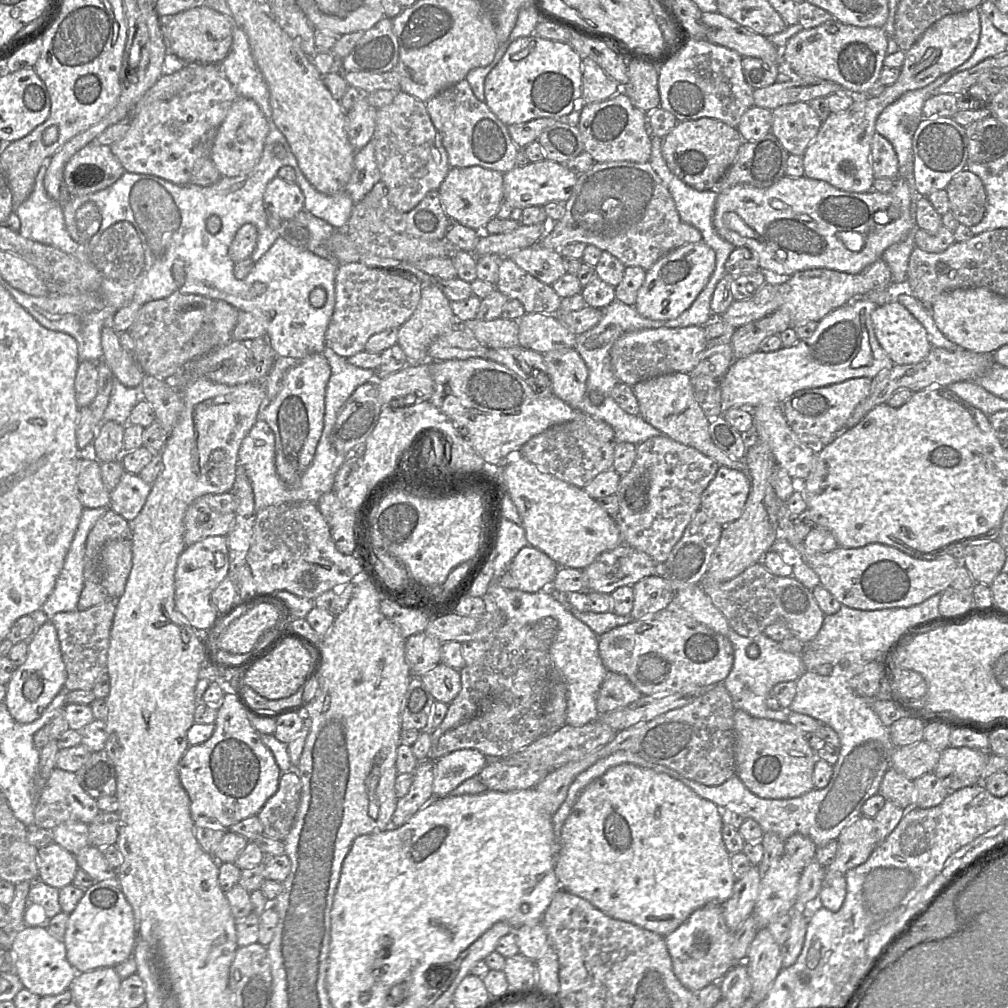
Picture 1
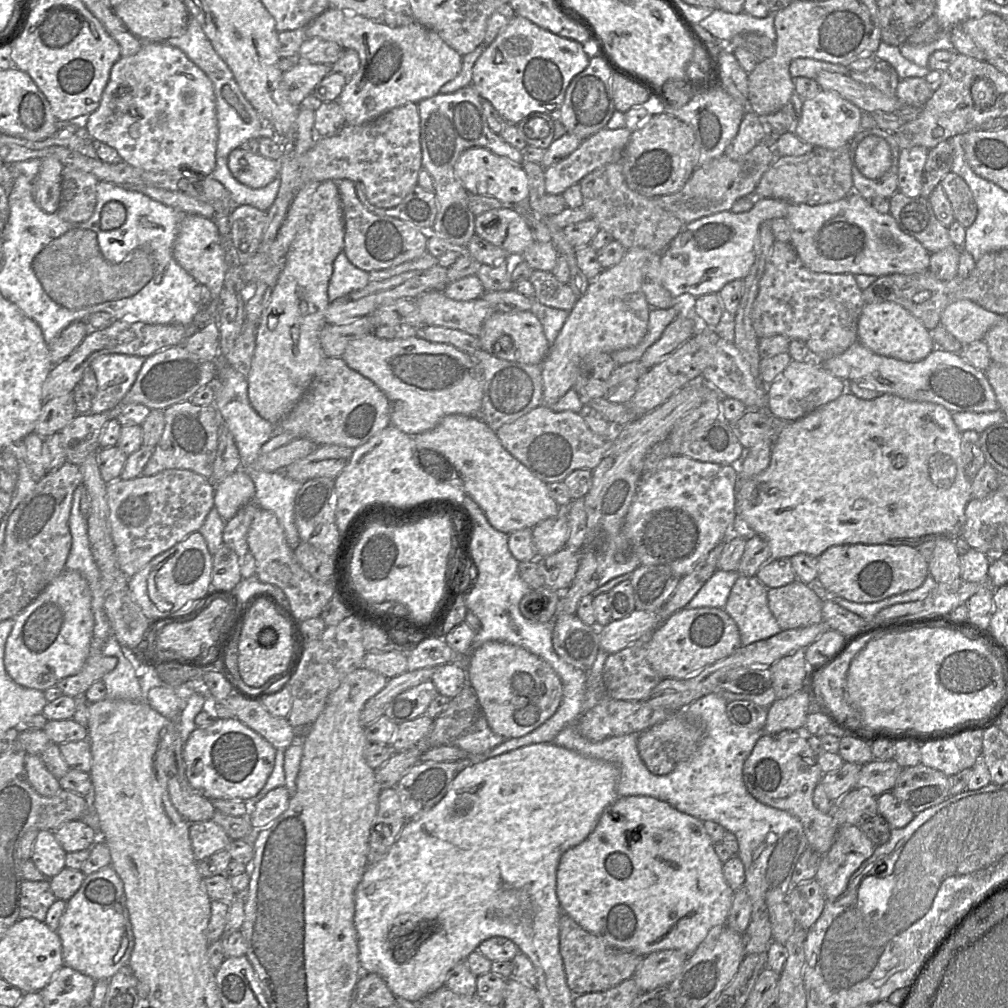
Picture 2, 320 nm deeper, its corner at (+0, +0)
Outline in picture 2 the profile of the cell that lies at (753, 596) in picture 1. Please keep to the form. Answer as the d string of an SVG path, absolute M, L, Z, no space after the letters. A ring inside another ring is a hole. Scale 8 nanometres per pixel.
M799 649L784 656L771 665L769 669L776 698L785 699L798 692L808 667L805 659L805 649Z

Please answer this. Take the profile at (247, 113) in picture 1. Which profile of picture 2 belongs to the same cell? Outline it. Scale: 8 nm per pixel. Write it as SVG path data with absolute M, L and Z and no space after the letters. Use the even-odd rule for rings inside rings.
M240 147L233 149L227 159L233 177L250 188L262 188L274 181L280 172L280 161L259 153L249 153Z

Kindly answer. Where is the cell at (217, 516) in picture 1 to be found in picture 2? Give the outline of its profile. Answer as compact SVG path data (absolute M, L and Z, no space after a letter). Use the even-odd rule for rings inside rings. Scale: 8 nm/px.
M166 469L153 476L140 475L134 479L117 479L108 483L107 503L111 536L118 565L128 577L132 577L154 557L200 529L214 507L214 484L211 480L190 470Z

